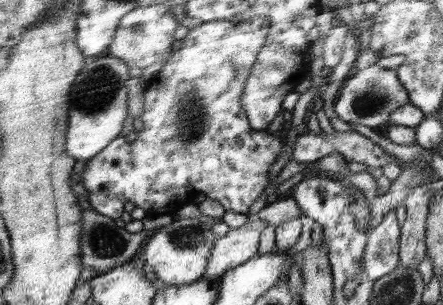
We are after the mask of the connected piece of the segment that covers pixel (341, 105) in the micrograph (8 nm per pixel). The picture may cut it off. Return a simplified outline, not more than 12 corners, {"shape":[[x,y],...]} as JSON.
{"shape":[[374,63],[334,101],[345,122],[375,128],[410,103],[396,70]]}

